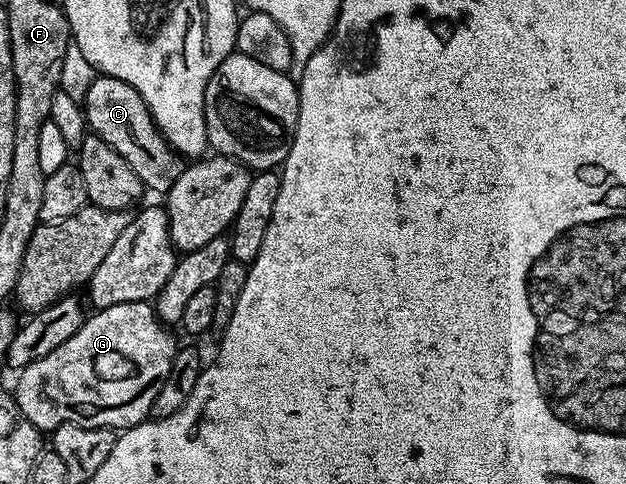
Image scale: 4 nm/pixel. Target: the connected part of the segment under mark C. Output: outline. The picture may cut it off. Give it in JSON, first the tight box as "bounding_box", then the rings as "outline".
{"bounding_box":[84,76,184,195],"outline":[[[95,76],[92,87],[84,102],[86,124],[93,136],[104,139],[136,171],[147,190],[155,189],[158,195],[165,195],[180,179],[184,168],[183,158],[162,137],[158,124],[152,119],[150,108],[144,99],[128,83],[115,77]]]}

